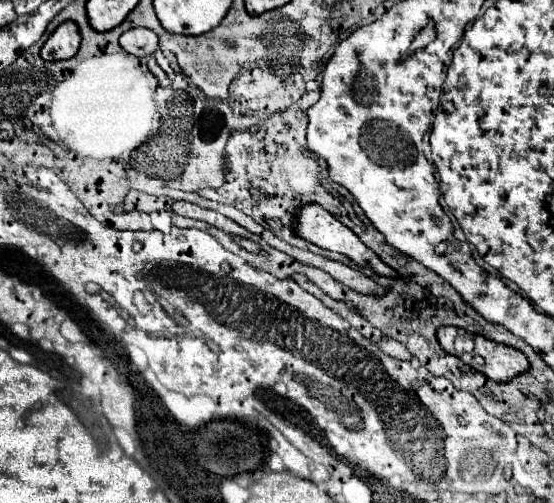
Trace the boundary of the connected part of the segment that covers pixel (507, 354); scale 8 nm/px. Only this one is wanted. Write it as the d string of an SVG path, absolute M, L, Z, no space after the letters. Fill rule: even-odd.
M471 335L473 353L483 359L481 373L493 381L511 381L515 375L521 375L529 369L527 357L509 345L485 339L483 335Z

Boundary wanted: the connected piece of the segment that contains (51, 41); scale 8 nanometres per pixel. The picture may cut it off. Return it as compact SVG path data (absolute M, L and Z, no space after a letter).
M63 23L43 45L41 59L43 61L71 59L77 53L77 49L79 49L79 29L75 27L75 23Z

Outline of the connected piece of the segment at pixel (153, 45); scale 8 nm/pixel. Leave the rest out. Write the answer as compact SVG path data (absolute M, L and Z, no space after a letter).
M131 29L121 35L119 43L135 57L147 57L157 51L157 35L151 29Z

